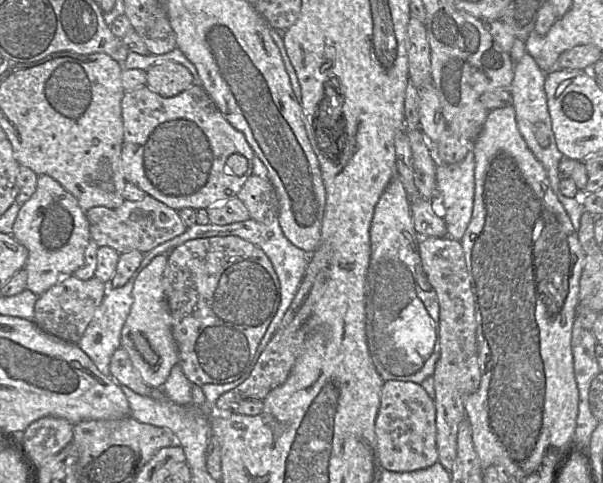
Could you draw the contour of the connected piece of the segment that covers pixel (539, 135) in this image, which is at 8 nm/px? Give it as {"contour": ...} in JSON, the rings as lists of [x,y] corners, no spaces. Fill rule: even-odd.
{"contour":[[[525,53],[521,60],[514,65],[514,79],[509,87],[509,91],[513,97],[513,107],[515,109],[518,130],[529,150],[543,165],[552,191],[564,207],[577,232],[580,227],[582,213],[585,210],[580,198],[566,197],[559,190],[560,178],[558,176],[558,166],[564,155],[558,150],[555,142],[552,122],[547,107],[547,96],[544,90],[545,79],[546,73],[540,69],[529,53]]]}

